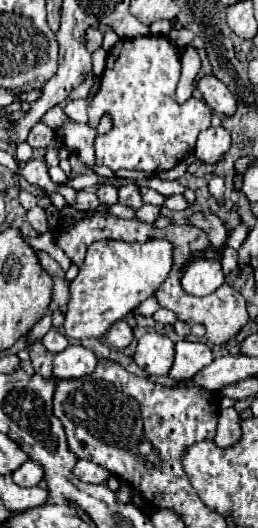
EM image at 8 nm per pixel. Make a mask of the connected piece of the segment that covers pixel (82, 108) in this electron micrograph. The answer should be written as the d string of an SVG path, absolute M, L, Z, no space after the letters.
M99 76L95 78L95 84L91 88L91 96L87 100L67 100L65 104L65 114L73 120L73 122L87 122L87 104L89 100L93 98L93 94L97 92L97 86L99 86Z

